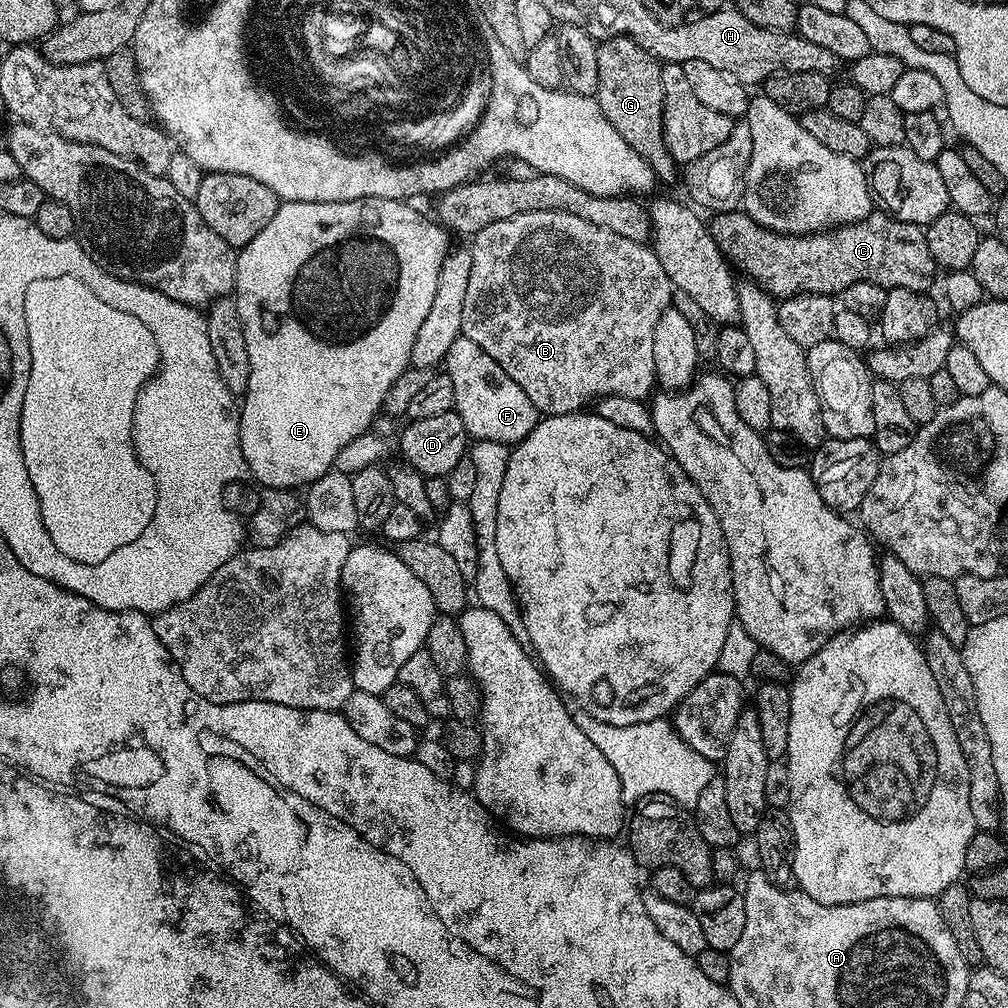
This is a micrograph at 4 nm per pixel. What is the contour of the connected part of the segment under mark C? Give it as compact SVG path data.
M743 210L717 212L711 219L712 237L716 239L716 245L725 257L737 269L744 268L743 275L747 279L767 290L773 298L780 300L788 300L791 296L800 296L804 292L835 297L854 286L854 282L867 280L887 289L905 288L927 293L928 287L935 282L938 275L936 263L930 254L930 246L926 246L925 229L919 224L902 222L887 214L873 214L857 224L842 224L835 230L825 230L806 236L787 236L785 232L771 232L769 228L764 228L750 219Z

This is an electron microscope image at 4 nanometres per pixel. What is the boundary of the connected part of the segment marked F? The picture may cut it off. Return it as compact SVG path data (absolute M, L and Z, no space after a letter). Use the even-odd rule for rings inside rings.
M462 334L454 338L443 367L450 382L454 382L454 411L462 418L462 426L466 426L473 441L489 440L514 446L522 442L541 419L541 412L530 398L526 398L522 386L518 386L518 382L514 382L514 378L510 378L510 374L506 374L506 370L478 346L478 342L470 342L470 338Z

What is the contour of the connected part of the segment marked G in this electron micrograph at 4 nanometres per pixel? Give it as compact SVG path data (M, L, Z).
M627 38L601 40L598 44L598 86L595 98L600 104L602 114L606 114L606 122L626 138L626 142L654 170L657 181L661 185L677 183L678 165L670 154L664 137L664 95L662 94L662 64L650 53L644 52L634 41Z

